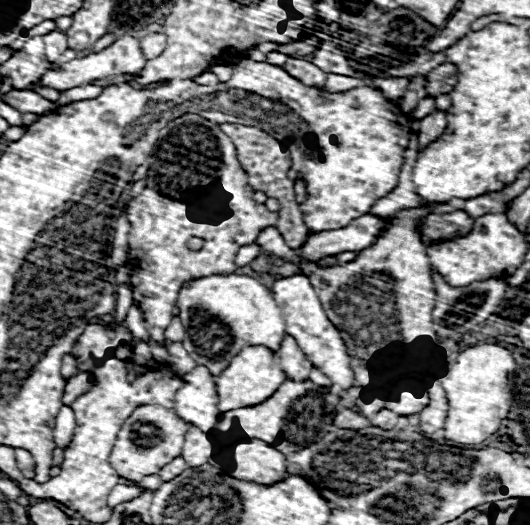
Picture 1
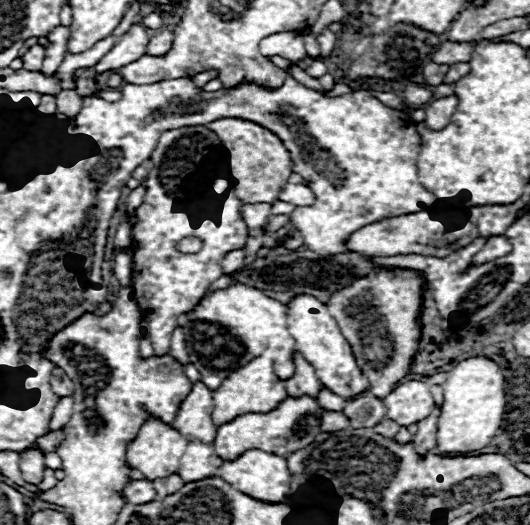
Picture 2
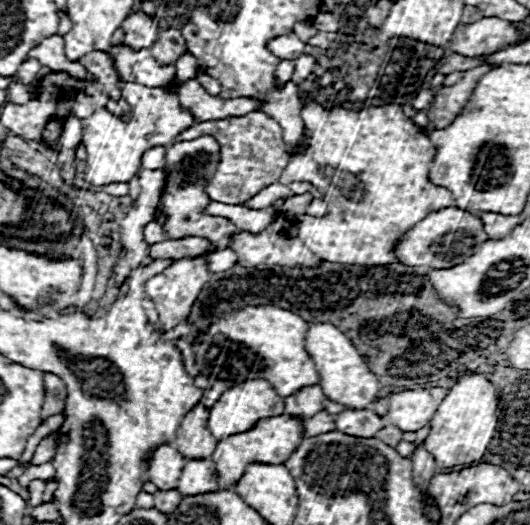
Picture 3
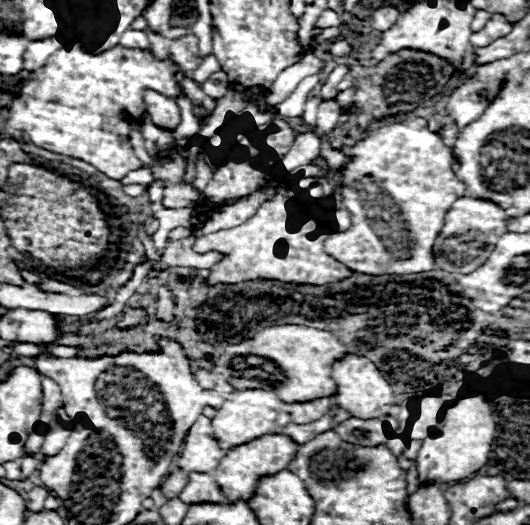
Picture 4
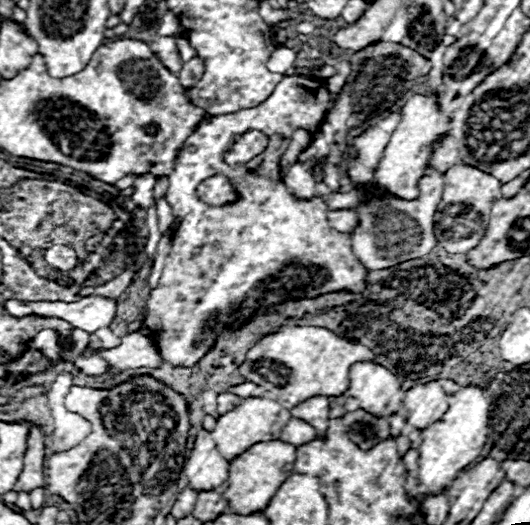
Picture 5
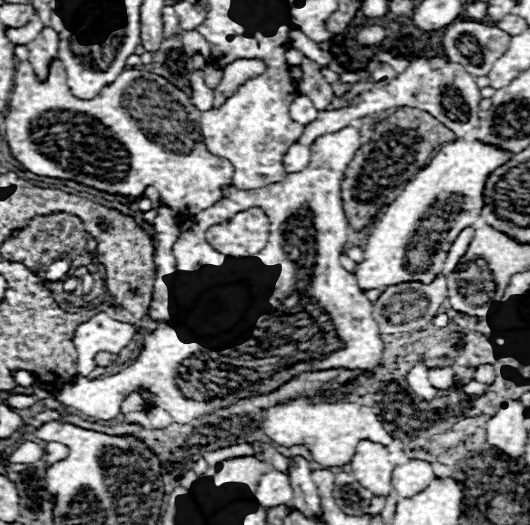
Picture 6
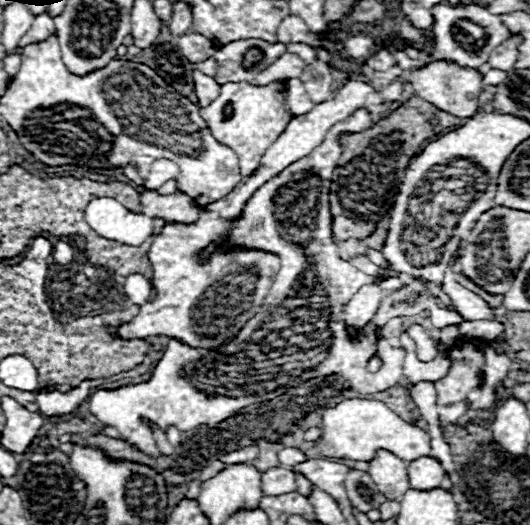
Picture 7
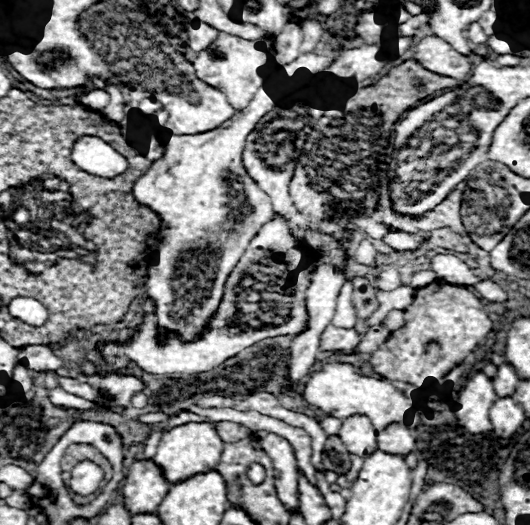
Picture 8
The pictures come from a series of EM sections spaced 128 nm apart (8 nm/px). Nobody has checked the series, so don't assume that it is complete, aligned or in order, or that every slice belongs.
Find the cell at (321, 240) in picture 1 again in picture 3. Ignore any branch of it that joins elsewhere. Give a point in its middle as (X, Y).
(430, 244)

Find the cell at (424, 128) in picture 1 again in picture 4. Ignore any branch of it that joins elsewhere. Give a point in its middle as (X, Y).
(468, 102)

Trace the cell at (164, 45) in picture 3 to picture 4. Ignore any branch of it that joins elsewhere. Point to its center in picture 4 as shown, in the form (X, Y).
(185, 53)

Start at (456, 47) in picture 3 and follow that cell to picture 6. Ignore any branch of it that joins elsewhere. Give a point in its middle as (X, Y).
(524, 49)

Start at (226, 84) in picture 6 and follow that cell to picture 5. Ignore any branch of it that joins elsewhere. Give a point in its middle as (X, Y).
(192, 73)

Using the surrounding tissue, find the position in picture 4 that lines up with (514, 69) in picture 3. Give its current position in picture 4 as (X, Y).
(523, 69)

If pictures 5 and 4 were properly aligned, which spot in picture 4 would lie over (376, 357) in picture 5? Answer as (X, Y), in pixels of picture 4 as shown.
(378, 374)

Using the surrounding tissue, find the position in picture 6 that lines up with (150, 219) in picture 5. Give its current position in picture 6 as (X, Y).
(157, 252)

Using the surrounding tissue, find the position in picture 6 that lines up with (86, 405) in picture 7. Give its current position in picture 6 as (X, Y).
(80, 411)

